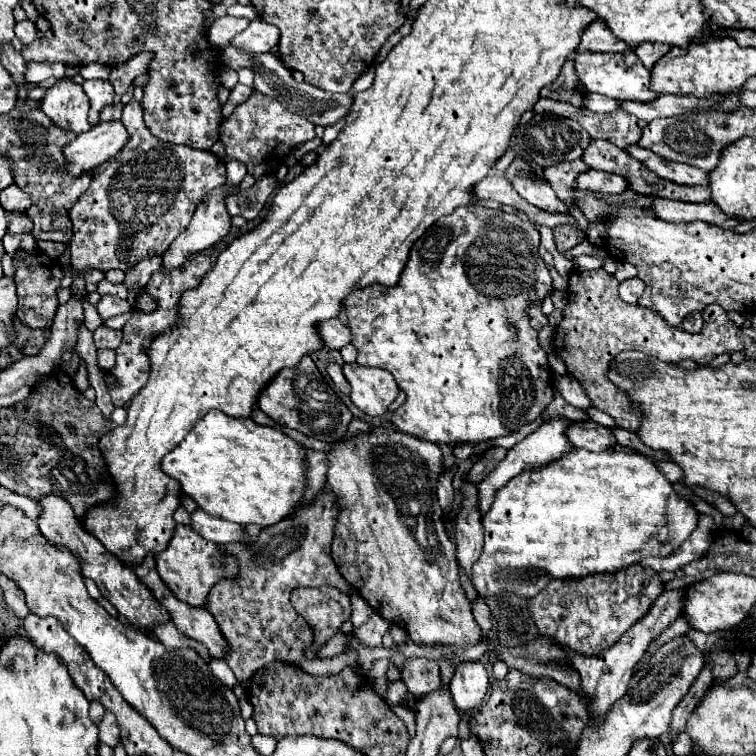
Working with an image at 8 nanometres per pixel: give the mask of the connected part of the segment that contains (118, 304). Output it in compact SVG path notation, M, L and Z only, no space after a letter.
M103 296L97 304L97 312L103 320L109 320L113 316L119 316L119 314L125 314L125 312L131 312L131 306L127 306L127 300L121 300L117 296Z

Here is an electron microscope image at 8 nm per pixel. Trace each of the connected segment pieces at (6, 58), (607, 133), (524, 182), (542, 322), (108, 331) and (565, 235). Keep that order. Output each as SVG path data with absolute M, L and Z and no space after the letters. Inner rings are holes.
M5 44L1 48L1 64L3 64L3 68L7 68L13 82L17 84L17 90L19 90L17 100L25 100L27 98L27 88L25 88L23 72L27 70L27 62L23 60L23 56L17 50L13 50L11 44Z
M541 98L535 104L533 112L535 114L547 112L547 114L573 118L591 134L591 138L609 140L617 148L637 144L639 136L641 136L641 128L637 126L637 118L631 116L629 112L623 112L623 110L615 110L609 114L595 114L595 112L587 112L583 108L577 108L573 104L567 104L567 102Z
M515 158L513 164L507 168L505 176L513 184L513 188L519 192L521 198L525 198L529 204L533 204L537 208L543 208L545 212L567 212L567 216L571 216L567 204L553 192L553 188L547 182L517 178L515 170L519 170L519 168L527 170L527 164L521 158Z
M537 304L537 306L529 306L529 312L531 312L531 326L533 326L535 330L541 330L541 328L545 328L545 326L549 324L549 320L547 320L547 316L543 314L543 310L541 310L539 304Z
M99 326L97 330L95 330L95 346L97 348L119 348L119 344L121 344L121 330L113 330L113 328L107 328L107 326Z
M561 224L559 228L553 228L553 238L555 238L557 252L573 262L573 256L569 256L567 252L575 248L579 242L583 242L587 236L583 232L575 232L575 228L567 228L567 224Z

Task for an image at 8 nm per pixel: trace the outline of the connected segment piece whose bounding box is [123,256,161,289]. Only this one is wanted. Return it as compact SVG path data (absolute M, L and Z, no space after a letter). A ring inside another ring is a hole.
M159 256L157 258L142 260L139 264L135 264L135 268L129 268L125 272L125 280L123 283L128 289L142 289L151 279L151 272L157 272L159 268L161 268L161 258Z

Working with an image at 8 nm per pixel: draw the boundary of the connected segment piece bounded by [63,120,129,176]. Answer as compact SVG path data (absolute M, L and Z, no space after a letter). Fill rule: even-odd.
M121 120L99 122L95 128L79 134L71 144L63 148L63 154L71 162L69 172L79 176L81 172L97 168L99 164L111 160L111 156L115 156L123 144L127 144L127 140L129 136Z

